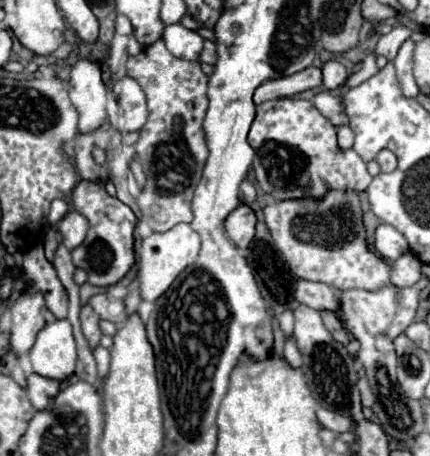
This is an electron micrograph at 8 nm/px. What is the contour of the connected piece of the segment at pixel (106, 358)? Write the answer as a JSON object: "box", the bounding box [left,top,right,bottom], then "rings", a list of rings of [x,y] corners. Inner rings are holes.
{"box":[94,347,110,377],"rings":[[[96,347],[94,349],[94,359],[98,363],[98,377],[106,377],[108,375],[108,365],[110,365],[110,351],[104,349],[104,347]]]}

